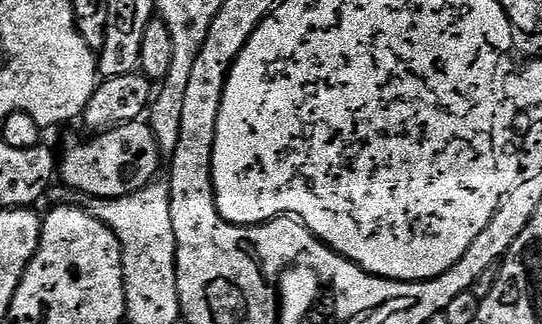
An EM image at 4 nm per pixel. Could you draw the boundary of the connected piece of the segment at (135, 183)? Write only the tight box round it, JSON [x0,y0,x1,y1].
[60,119,164,200]

